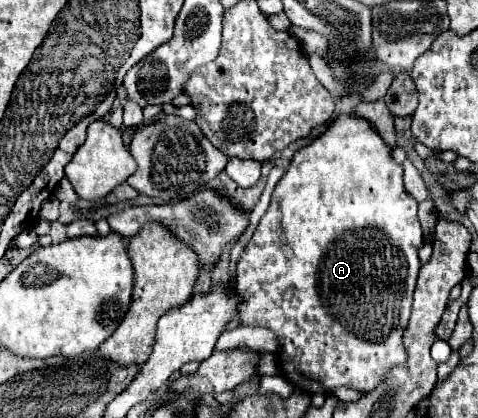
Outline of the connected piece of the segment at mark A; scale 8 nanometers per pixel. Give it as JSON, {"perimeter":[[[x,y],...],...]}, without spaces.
{"perimeter":[[[339,115],[333,119],[333,123],[327,127],[325,133],[321,133],[315,141],[295,151],[289,169],[275,185],[269,209],[261,217],[257,231],[253,233],[251,241],[247,243],[245,251],[237,261],[235,285],[239,295],[243,295],[243,303],[239,307],[241,325],[267,327],[277,333],[279,339],[277,357],[281,373],[289,379],[293,387],[333,391],[339,385],[347,385],[357,391],[371,391],[373,387],[377,387],[381,379],[385,379],[391,365],[401,365],[407,361],[401,339],[411,313],[415,281],[421,267],[421,261],[417,257],[417,249],[421,247],[421,243],[423,235],[417,219],[417,201],[403,187],[403,167],[393,161],[391,147],[381,139],[381,135],[371,127],[371,123],[367,123],[367,119],[357,119],[357,115]]]}

